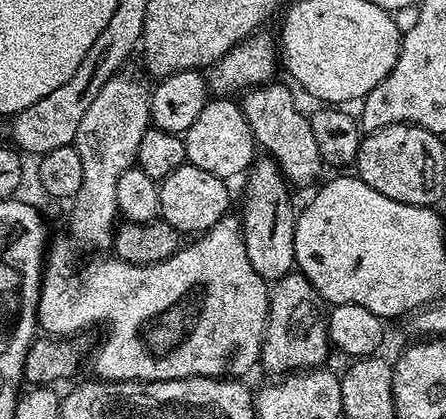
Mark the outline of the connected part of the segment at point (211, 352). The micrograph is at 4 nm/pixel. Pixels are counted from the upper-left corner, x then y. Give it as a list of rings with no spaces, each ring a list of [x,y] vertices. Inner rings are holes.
[[[234,213],[224,215],[217,225],[213,225],[208,231],[198,236],[196,243],[180,246],[165,261],[157,261],[153,265],[129,265],[125,261],[114,257],[91,257],[87,264],[80,269],[75,264],[75,251],[77,247],[70,238],[64,237],[50,244],[45,255],[43,277],[39,285],[39,309],[37,312],[37,327],[40,332],[51,337],[75,337],[79,331],[87,331],[90,327],[103,326],[107,332],[103,335],[103,341],[95,351],[95,371],[100,380],[109,383],[144,383],[145,381],[165,381],[166,379],[188,379],[189,377],[209,377],[210,379],[222,379],[224,377],[243,377],[243,374],[251,366],[260,362],[263,353],[263,334],[267,331],[267,310],[271,304],[269,283],[260,276],[252,265],[245,249],[243,229],[240,224],[240,216]]]

